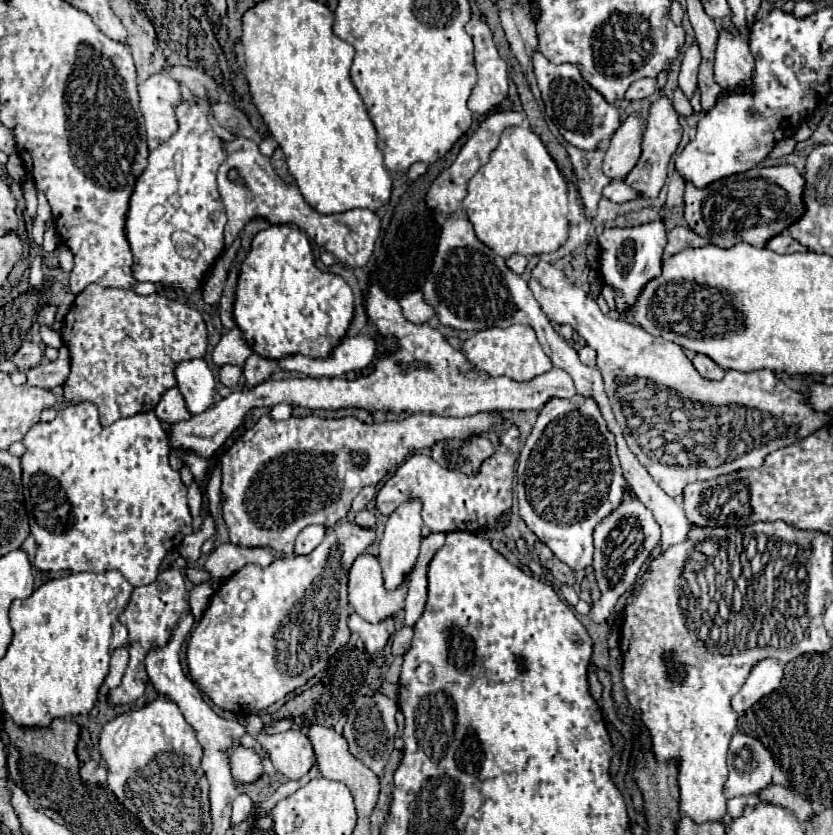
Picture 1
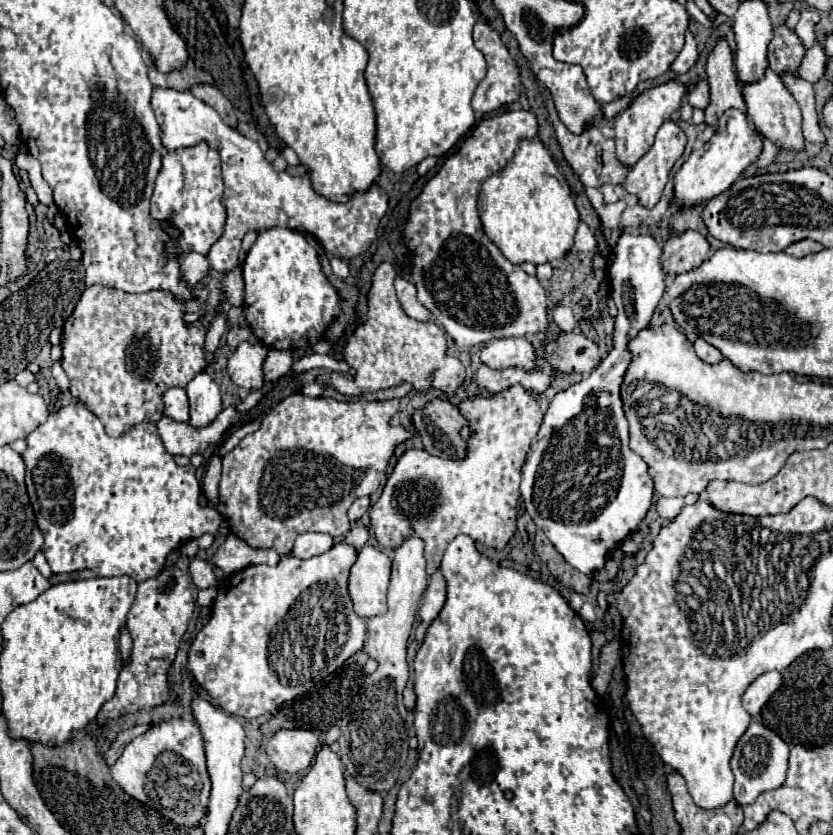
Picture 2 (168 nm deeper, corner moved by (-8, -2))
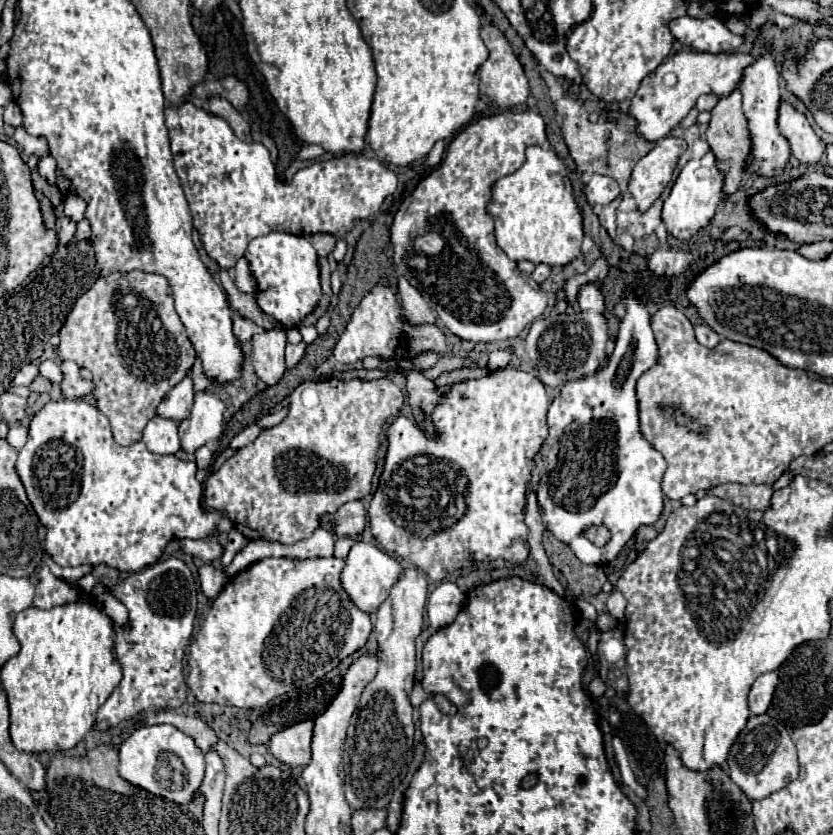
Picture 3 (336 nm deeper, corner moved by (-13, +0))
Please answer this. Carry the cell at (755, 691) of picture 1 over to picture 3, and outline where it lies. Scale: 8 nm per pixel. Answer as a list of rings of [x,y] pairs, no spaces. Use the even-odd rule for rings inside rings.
[[[766,672],[756,678],[756,682],[752,684],[752,690],[748,694],[748,698],[750,698],[748,704],[750,704],[752,714],[764,714],[768,710],[776,684],[778,684],[776,672]]]

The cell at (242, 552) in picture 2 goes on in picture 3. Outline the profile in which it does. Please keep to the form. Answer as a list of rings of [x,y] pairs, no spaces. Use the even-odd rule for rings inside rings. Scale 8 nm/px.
[[[180,540],[180,546],[186,554],[206,562],[212,562],[224,554],[224,546],[210,540]]]

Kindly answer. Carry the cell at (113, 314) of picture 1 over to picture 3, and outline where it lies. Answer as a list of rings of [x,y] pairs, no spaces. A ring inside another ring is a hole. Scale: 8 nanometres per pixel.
[[[140,270],[126,274],[116,272],[106,278],[98,278],[92,284],[92,288],[76,300],[72,312],[68,314],[60,330],[58,354],[62,360],[72,360],[80,368],[88,368],[92,372],[94,376],[92,396],[96,398],[98,410],[110,420],[114,440],[120,446],[130,446],[142,438],[146,422],[156,416],[158,402],[162,402],[164,394],[190,372],[196,360],[196,350],[190,338],[184,334],[184,326],[174,310],[174,300],[166,278],[158,274],[144,274]]]

